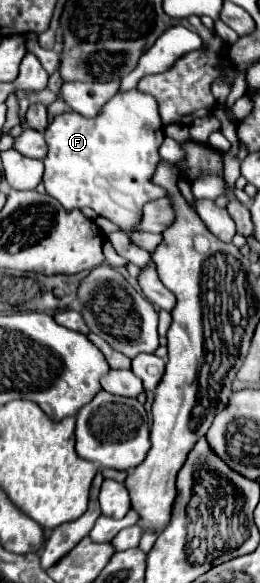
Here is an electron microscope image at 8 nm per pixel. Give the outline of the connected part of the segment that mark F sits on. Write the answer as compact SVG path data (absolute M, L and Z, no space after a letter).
M138 90L116 94L94 118L62 112L46 130L48 154L44 156L46 172L42 182L46 192L66 210L90 206L98 216L112 220L122 230L134 230L140 206L164 196L164 190L150 182L160 162L158 146L162 140L164 128L156 100Z

